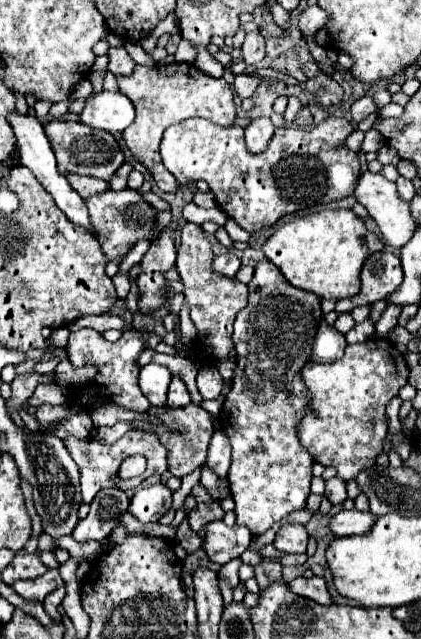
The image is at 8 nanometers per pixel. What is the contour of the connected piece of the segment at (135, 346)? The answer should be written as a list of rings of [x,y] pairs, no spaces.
[[[84,328],[84,330],[78,330],[78,332],[70,334],[66,352],[68,352],[68,360],[74,366],[96,364],[100,368],[100,374],[96,376],[96,384],[104,386],[112,394],[112,402],[116,402],[116,404],[120,404],[124,408],[130,408],[130,410],[146,412],[148,406],[150,406],[150,402],[140,392],[140,386],[138,386],[138,372],[140,372],[140,368],[136,364],[140,352],[144,348],[146,348],[146,342],[144,342],[142,334],[136,332],[136,330],[132,330],[132,328],[126,330],[122,334],[122,338],[116,340],[116,342],[106,342],[100,332]]]

